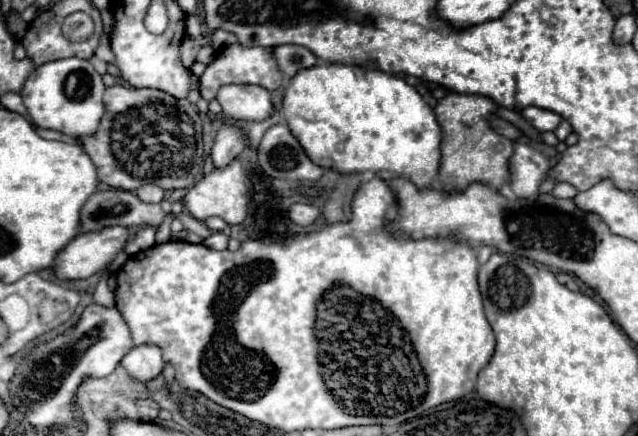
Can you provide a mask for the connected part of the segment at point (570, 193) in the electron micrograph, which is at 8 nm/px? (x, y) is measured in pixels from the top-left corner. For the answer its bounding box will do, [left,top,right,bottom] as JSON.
[552,183,578,199]

